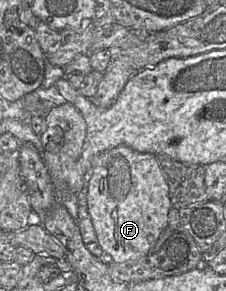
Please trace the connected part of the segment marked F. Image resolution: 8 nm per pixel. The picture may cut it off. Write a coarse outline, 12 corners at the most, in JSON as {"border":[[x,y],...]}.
{"border":[[156,155],[93,160],[86,191],[111,262],[151,249],[172,207]]}

